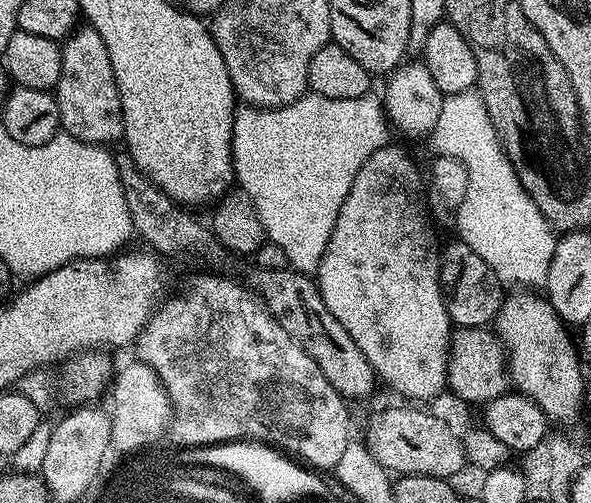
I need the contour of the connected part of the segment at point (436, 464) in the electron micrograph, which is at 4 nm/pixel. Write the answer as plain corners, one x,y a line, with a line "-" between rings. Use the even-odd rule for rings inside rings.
402,405
406,407
386,407
370,423
366,431
364,442
370,448
372,457
380,461
380,465
395,476
400,475
427,475
453,480
454,475
467,466
466,450
462,444
462,435
454,432
444,420
430,411
421,411
418,405

